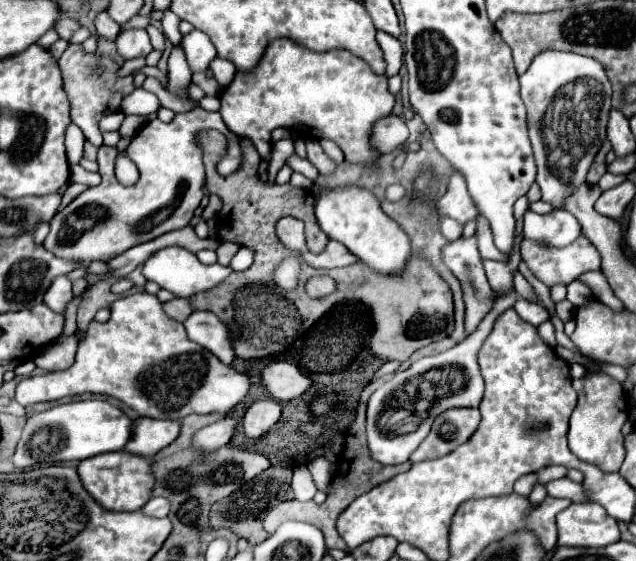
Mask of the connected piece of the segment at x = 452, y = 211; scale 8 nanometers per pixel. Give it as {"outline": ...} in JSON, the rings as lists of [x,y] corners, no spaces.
{"outline":[[[458,170],[450,176],[448,190],[436,202],[436,208],[438,208],[440,216],[450,216],[450,218],[458,220],[460,224],[466,224],[468,220],[472,220],[472,218],[476,218],[480,214],[476,204],[472,202],[470,194],[468,194],[466,180],[464,180],[464,176]]]}

